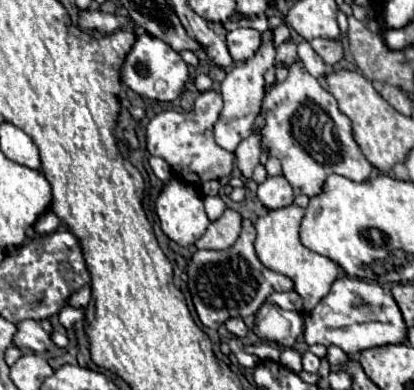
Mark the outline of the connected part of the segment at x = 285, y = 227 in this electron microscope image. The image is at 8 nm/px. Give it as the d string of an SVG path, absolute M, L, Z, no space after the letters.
M285 206L285 208L279 208L279 210L269 210L267 216L261 216L255 224L255 228L257 228L255 250L257 250L259 260L267 268L291 278L291 282L295 284L293 290L303 298L303 312L307 314L329 292L331 284L337 278L339 266L333 260L305 248L299 242L299 222L301 222L303 214L305 214L305 208Z

